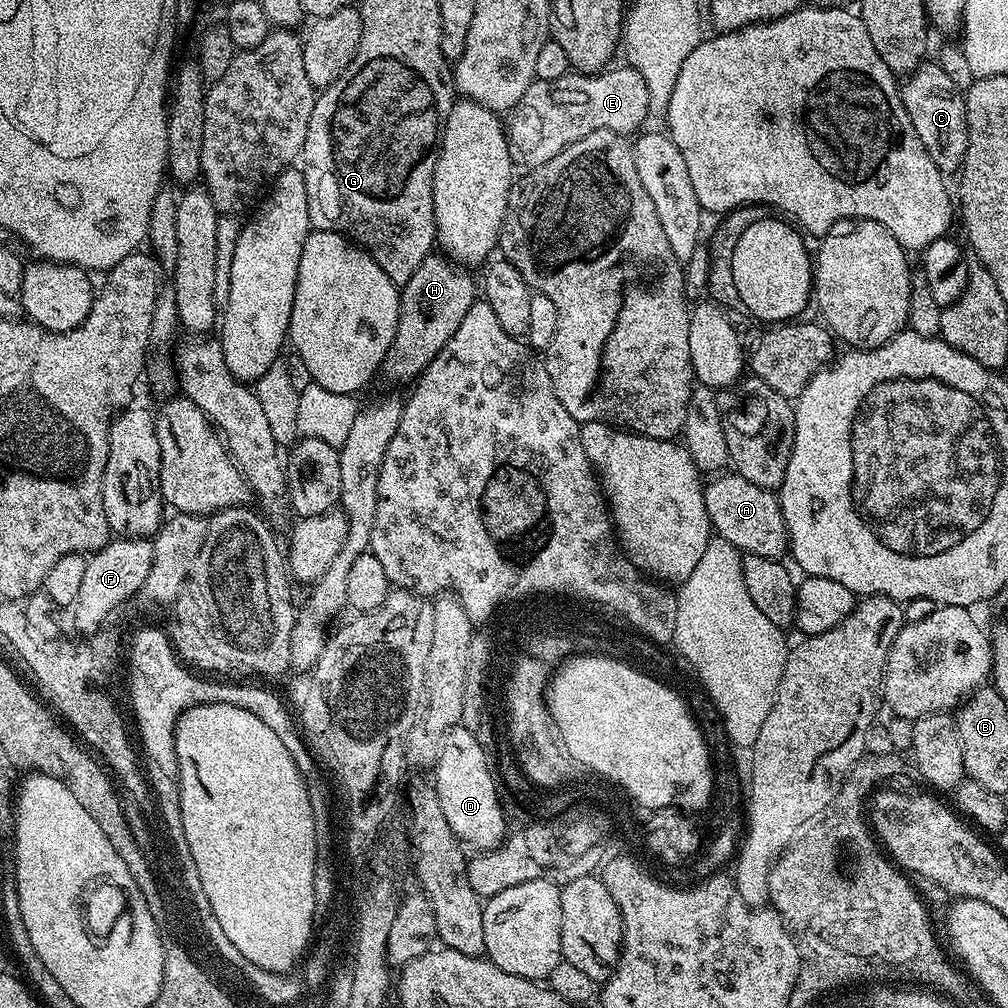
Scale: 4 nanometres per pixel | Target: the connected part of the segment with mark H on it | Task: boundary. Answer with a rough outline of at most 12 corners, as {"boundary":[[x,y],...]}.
{"boundary":[[428,256],[400,289],[382,376],[415,381],[478,299],[467,267]]}

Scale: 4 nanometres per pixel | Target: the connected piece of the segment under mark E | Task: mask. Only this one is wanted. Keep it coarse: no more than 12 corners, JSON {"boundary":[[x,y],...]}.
{"boundary":[[638,70],[533,80],[503,121],[513,165],[649,119]]}

